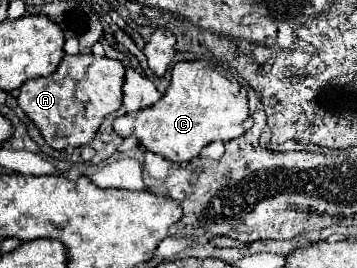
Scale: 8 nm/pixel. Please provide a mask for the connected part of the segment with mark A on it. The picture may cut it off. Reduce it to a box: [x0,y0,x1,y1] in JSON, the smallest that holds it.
[18,53,124,149]

